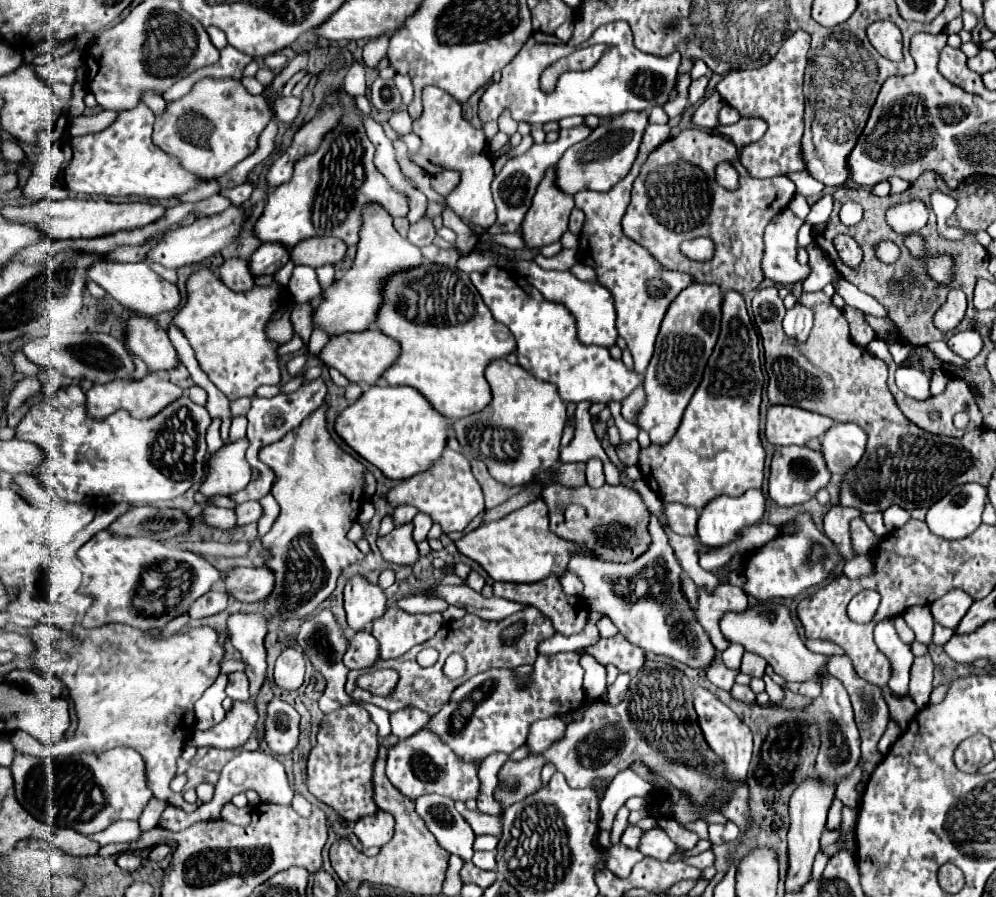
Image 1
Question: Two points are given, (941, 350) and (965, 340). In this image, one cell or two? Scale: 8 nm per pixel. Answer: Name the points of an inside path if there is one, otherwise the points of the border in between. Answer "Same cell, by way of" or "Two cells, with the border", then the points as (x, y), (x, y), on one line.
Two cells, with the border (947, 341), (948, 346), (950, 347), (950, 349), (952, 349), (952, 351), (954, 351), (954, 353), (958, 354), (960, 357), (967, 360)

